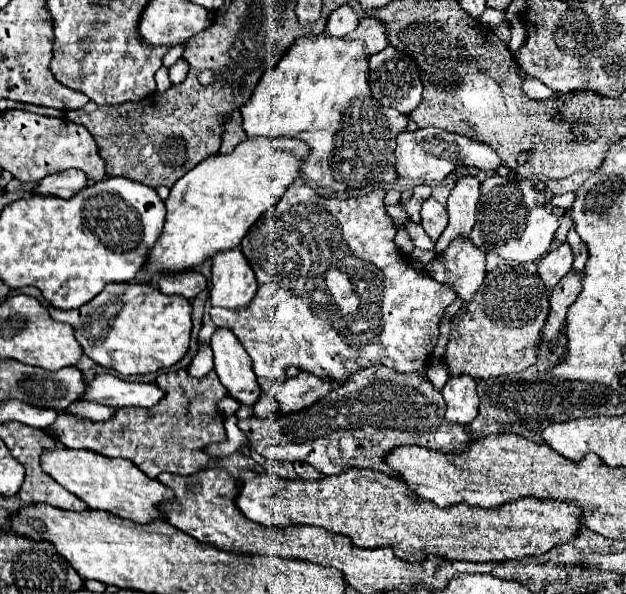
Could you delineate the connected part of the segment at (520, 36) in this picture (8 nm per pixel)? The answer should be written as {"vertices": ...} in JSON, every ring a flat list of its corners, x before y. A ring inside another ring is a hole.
{"vertices":[[514,18,514,20,512,20,512,40,510,40,510,44,508,44,510,52,514,54,514,52,520,48,522,42,524,42,524,24,522,24,518,18]]}

